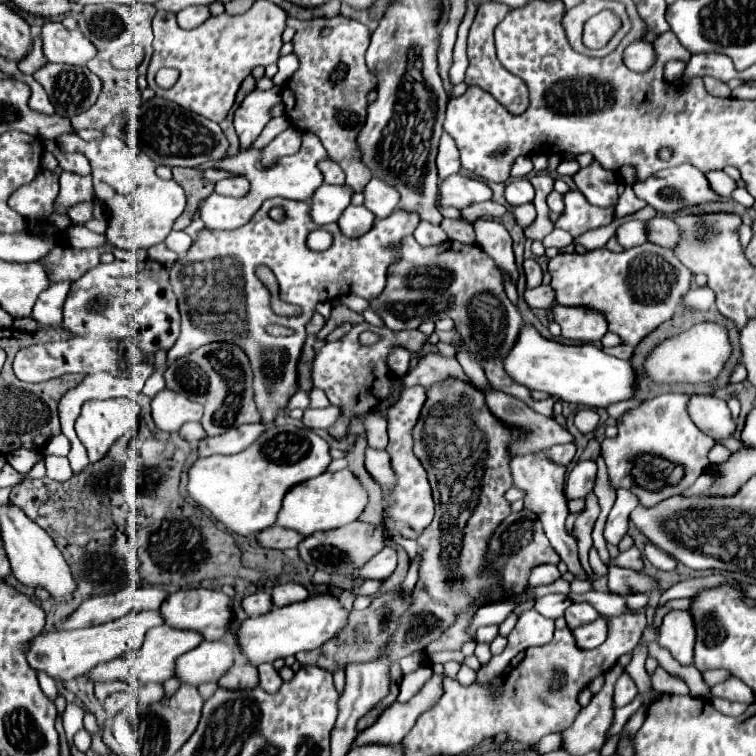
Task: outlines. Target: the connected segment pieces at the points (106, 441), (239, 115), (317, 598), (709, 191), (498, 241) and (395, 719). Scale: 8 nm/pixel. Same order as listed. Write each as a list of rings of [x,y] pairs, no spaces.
[[[111,398],[111,400],[89,400],[89,402],[85,402],[81,416],[77,418],[75,430],[77,430],[79,440],[87,448],[89,462],[95,464],[107,456],[109,448],[121,436],[125,436],[131,430],[137,430],[137,426],[139,426],[139,404],[135,400],[129,400],[129,398]]]
[[[273,86],[269,90],[255,88],[243,104],[235,110],[235,132],[241,140],[241,148],[251,148],[257,136],[263,132],[265,124],[271,120],[271,108],[281,104],[281,88]]]
[[[325,592],[315,594],[303,602],[275,608],[263,616],[247,618],[239,626],[239,650],[245,654],[247,662],[259,666],[261,662],[273,662],[275,658],[287,658],[303,650],[315,650],[335,638],[347,626],[349,610],[337,600],[337,596]]]
[[[681,164],[675,168],[661,170],[655,176],[651,176],[647,182],[633,184],[633,188],[641,200],[645,200],[649,206],[653,206],[659,214],[667,214],[667,216],[675,214],[687,206],[697,206],[697,204],[705,204],[705,202],[725,202],[727,200],[727,198],[715,194],[713,188],[709,186],[709,180],[705,178],[705,174],[691,164]]]
[[[481,218],[473,226],[477,232],[479,248],[485,250],[497,262],[497,268],[509,272],[511,278],[517,280],[517,268],[515,268],[515,258],[511,250],[511,236],[505,230],[505,226],[491,218]]]
[[[435,674],[423,690],[413,696],[409,702],[393,702],[389,708],[381,712],[381,716],[375,720],[373,726],[359,732],[359,736],[353,740],[351,748],[355,746],[367,746],[367,744],[399,744],[403,736],[413,728],[415,720],[431,708],[431,704],[439,698],[439,680],[443,680],[441,674]]]

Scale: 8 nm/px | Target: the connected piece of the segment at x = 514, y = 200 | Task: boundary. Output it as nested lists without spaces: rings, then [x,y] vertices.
[[[519,178],[519,180],[511,180],[505,186],[505,198],[509,204],[513,206],[521,206],[533,200],[533,184],[527,178]]]

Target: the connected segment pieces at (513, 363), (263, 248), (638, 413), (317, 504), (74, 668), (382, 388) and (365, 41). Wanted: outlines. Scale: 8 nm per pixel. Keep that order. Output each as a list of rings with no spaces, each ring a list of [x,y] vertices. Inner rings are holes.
[[[533,326],[521,328],[519,340],[505,360],[505,370],[513,380],[531,390],[543,390],[563,402],[587,408],[607,408],[635,396],[635,370],[629,360],[609,356],[595,344],[567,346],[547,340]]]
[[[269,198],[255,212],[255,216],[245,226],[241,226],[237,230],[227,230],[227,232],[201,230],[199,240],[193,242],[193,248],[187,250],[187,254],[179,256],[179,260],[175,264],[167,266],[169,276],[171,276],[171,284],[173,284],[175,294],[179,298],[179,310],[181,310],[181,318],[183,318],[181,336],[177,338],[175,346],[169,350],[167,364],[191,354],[193,350],[197,350],[209,342],[215,342],[215,340],[239,344],[243,350],[247,350],[251,366],[255,368],[255,380],[253,380],[255,402],[259,404],[259,412],[263,412],[265,424],[273,424],[275,416],[285,412],[287,402],[297,392],[297,360],[301,356],[301,348],[303,348],[303,342],[307,336],[305,324],[311,320],[317,302],[321,302],[323,298],[329,300],[329,294],[333,300],[339,294],[349,294],[349,292],[355,292],[357,296],[363,296],[365,300],[379,296],[379,292],[383,292],[383,288],[385,288],[387,268],[397,260],[397,250],[393,246],[399,244],[399,240],[403,236],[411,234],[419,224],[417,212],[407,212],[403,208],[397,208],[391,216],[377,220],[375,226],[367,234],[363,234],[359,238],[347,238],[341,234],[339,224],[333,222],[333,224],[323,226],[327,232],[333,234],[333,246],[325,252],[313,252],[305,246],[305,240],[307,240],[307,234],[311,230],[317,230],[319,226],[311,220],[309,210],[311,208],[307,202],[297,202],[297,200],[287,200],[287,198]],[[273,206],[285,208],[285,212],[287,212],[285,222],[275,222],[269,218],[269,210]],[[257,264],[267,264],[275,272],[275,276],[281,284],[281,300],[289,302],[289,304],[297,304],[301,308],[299,316],[277,316],[271,310],[271,294],[265,288],[265,284],[255,276]],[[267,324],[289,326],[293,330],[293,334],[289,338],[273,338],[265,332]]]
[[[663,394],[663,396],[653,398],[653,400],[647,400],[639,408],[633,408],[629,412],[625,412],[617,420],[617,428],[619,428],[619,434],[615,438],[607,438],[607,440],[601,442],[601,456],[607,464],[609,484],[611,484],[613,490],[625,488],[625,490],[633,492],[637,496],[639,504],[645,506],[645,508],[657,506],[659,502],[681,494],[709,466],[707,452],[713,448],[715,440],[711,436],[699,432],[699,428],[689,418],[687,396],[685,394]]]
[[[345,468],[339,472],[325,472],[323,476],[297,484],[287,492],[277,524],[283,528],[303,532],[303,536],[311,536],[313,532],[319,530],[335,530],[349,522],[355,522],[365,510],[365,506],[367,506],[367,490],[361,486],[359,478],[351,470]]]
[[[137,610],[131,612],[123,618],[117,618],[113,622],[101,624],[101,626],[91,626],[91,628],[81,628],[81,630],[61,630],[61,632],[51,632],[51,634],[39,634],[27,652],[27,662],[33,670],[43,670],[51,678],[57,680],[71,680],[75,676],[87,674],[91,668],[103,662],[111,662],[125,652],[139,650],[143,644],[143,636],[149,628],[161,626],[163,618],[159,610]]]
[[[361,322],[361,324],[355,324],[351,328],[351,332],[343,336],[343,340],[329,342],[315,354],[313,370],[311,370],[313,386],[321,388],[327,394],[331,406],[337,406],[341,410],[341,416],[329,428],[331,438],[343,440],[349,434],[351,420],[375,410],[381,402],[389,400],[391,386],[393,386],[393,380],[395,380],[395,376],[391,374],[389,364],[387,364],[389,352],[397,346],[407,348],[409,352],[419,352],[425,346],[427,338],[429,336],[419,332],[419,330],[399,330],[399,332],[395,332],[395,330],[389,330],[387,326],[377,328],[377,326],[371,326],[369,322]],[[365,330],[373,330],[373,332],[381,334],[381,340],[377,344],[363,346],[359,342],[359,334],[365,332]]]
[[[333,16],[333,18],[313,18],[307,22],[289,18],[287,26],[297,28],[297,34],[293,38],[295,44],[295,54],[301,60],[299,70],[291,76],[291,80],[287,82],[285,90],[283,90],[283,106],[285,106],[285,114],[291,120],[293,126],[305,130],[305,132],[313,132],[321,138],[327,154],[341,164],[341,168],[345,170],[346,183],[351,186],[354,193],[362,193],[363,188],[367,186],[367,182],[373,178],[371,170],[361,162],[361,150],[357,146],[357,134],[363,126],[363,122],[367,120],[367,94],[373,92],[377,88],[377,78],[367,70],[365,64],[365,50],[369,46],[369,38],[371,38],[371,30],[357,22],[357,20],[349,20],[345,16]],[[329,26],[331,34],[329,36],[321,36],[321,28]]]

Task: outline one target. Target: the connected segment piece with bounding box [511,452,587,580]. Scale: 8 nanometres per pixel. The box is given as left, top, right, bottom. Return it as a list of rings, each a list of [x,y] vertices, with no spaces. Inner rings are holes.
[[[543,452],[537,454],[525,454],[525,456],[517,456],[511,460],[511,476],[513,476],[513,486],[525,492],[525,510],[531,510],[533,514],[537,514],[537,518],[543,524],[545,536],[549,538],[551,546],[555,548],[555,552],[561,556],[561,560],[567,564],[569,572],[575,574],[575,578],[579,580],[587,580],[585,572],[579,566],[579,558],[577,558],[577,542],[567,534],[565,530],[565,518],[569,514],[567,508],[567,500],[563,494],[563,486],[565,486],[565,466],[555,464],[553,460],[549,460]]]

